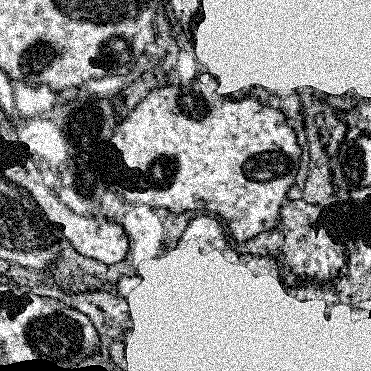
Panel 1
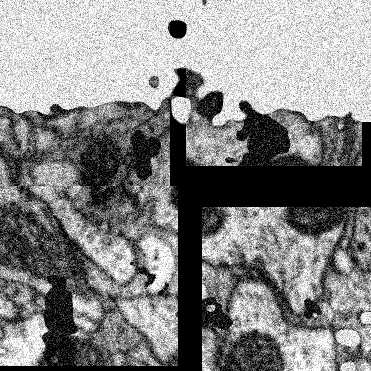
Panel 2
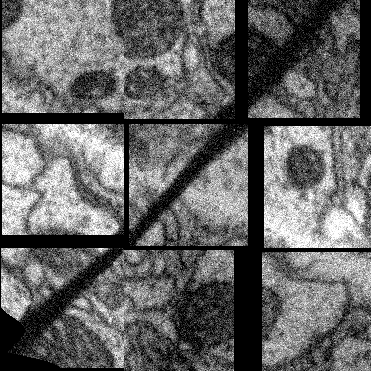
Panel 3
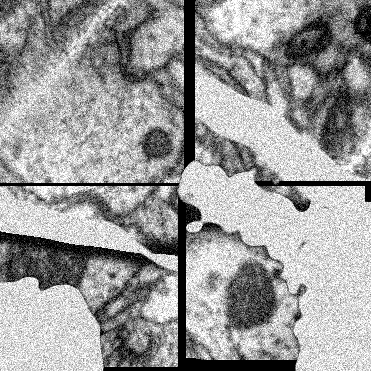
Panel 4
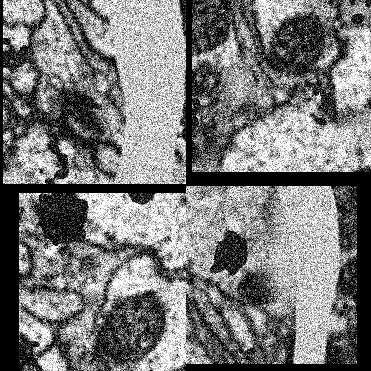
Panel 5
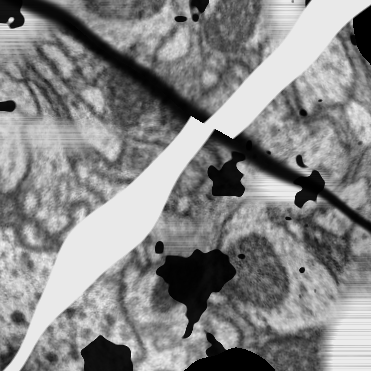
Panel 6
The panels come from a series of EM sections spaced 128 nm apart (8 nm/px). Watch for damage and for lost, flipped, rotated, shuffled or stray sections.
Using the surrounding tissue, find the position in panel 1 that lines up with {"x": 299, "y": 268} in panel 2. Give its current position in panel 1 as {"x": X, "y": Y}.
{"x": 255, "y": 201}

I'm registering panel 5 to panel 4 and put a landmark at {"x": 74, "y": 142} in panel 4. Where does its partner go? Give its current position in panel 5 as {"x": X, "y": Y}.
{"x": 110, "y": 200}

